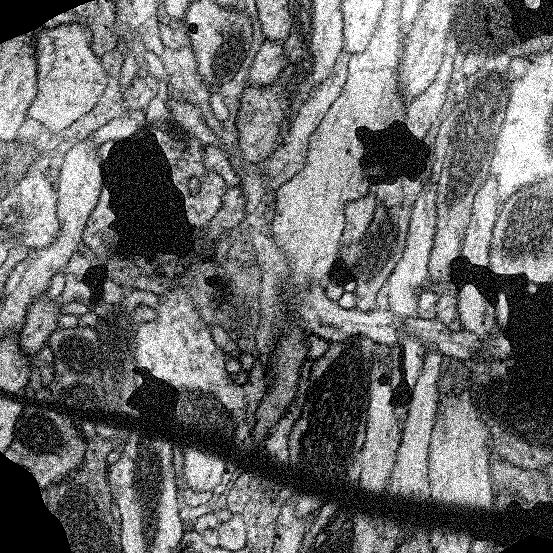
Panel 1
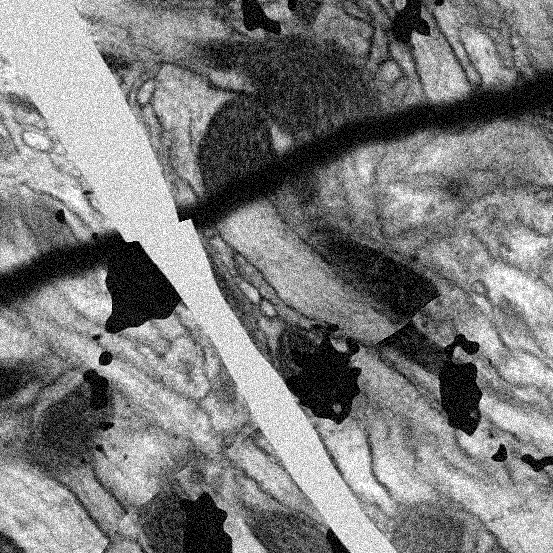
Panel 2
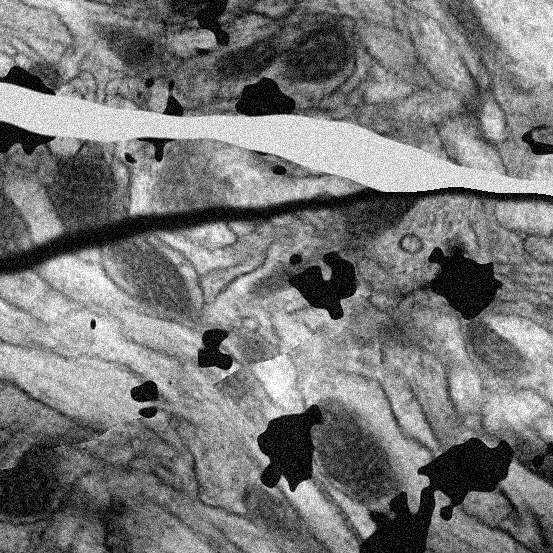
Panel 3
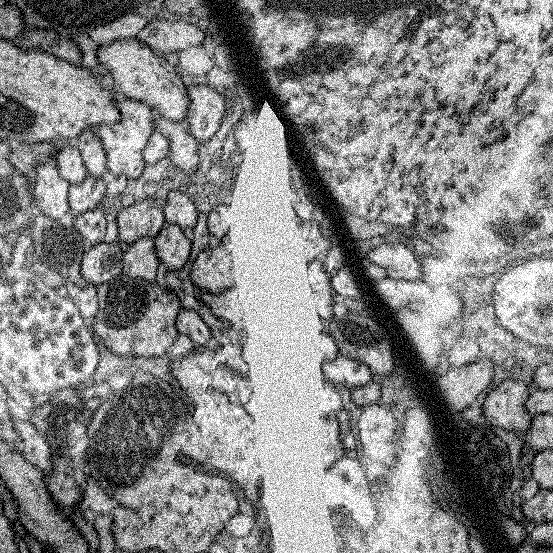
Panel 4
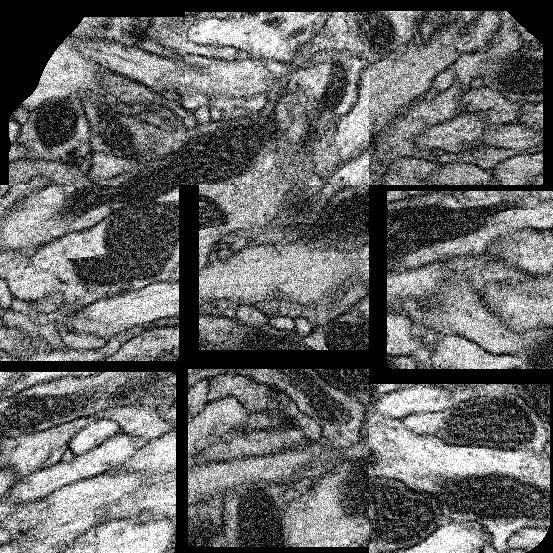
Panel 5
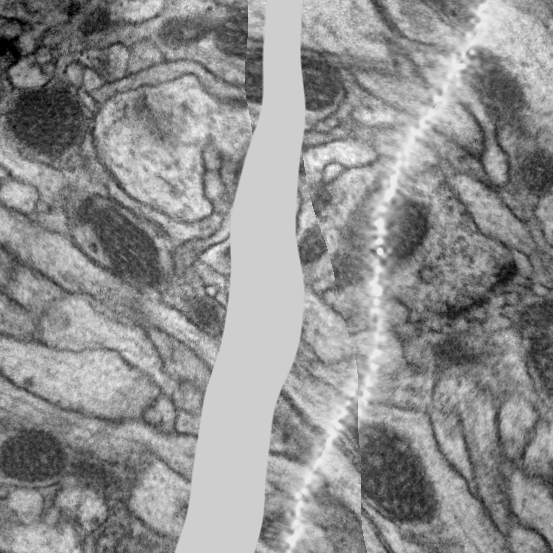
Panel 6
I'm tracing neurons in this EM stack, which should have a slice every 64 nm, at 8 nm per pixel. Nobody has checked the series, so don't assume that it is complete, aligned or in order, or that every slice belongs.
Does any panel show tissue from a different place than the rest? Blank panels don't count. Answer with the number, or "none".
4

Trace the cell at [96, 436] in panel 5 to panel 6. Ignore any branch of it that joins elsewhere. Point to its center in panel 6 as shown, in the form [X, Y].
[17, 196]

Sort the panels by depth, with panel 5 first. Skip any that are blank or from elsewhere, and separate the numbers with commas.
5, 2, 1, 3, 6

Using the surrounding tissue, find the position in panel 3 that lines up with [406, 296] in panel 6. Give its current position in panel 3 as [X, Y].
[385, 261]

